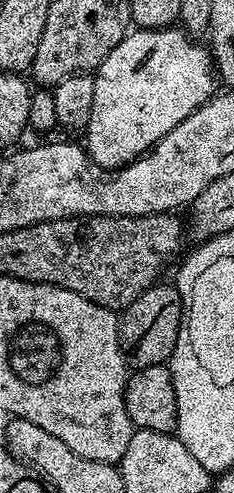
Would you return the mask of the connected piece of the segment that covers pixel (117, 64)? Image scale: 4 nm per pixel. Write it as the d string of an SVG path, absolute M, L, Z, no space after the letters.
M181 27L138 28L127 31L126 36L110 51L108 58L100 62L93 73L94 93L92 94L92 114L84 129L84 147L94 163L107 170L117 170L131 164L139 156L146 155L188 114L192 114L202 104L210 103L215 95L216 69L213 59L205 47L198 45Z

